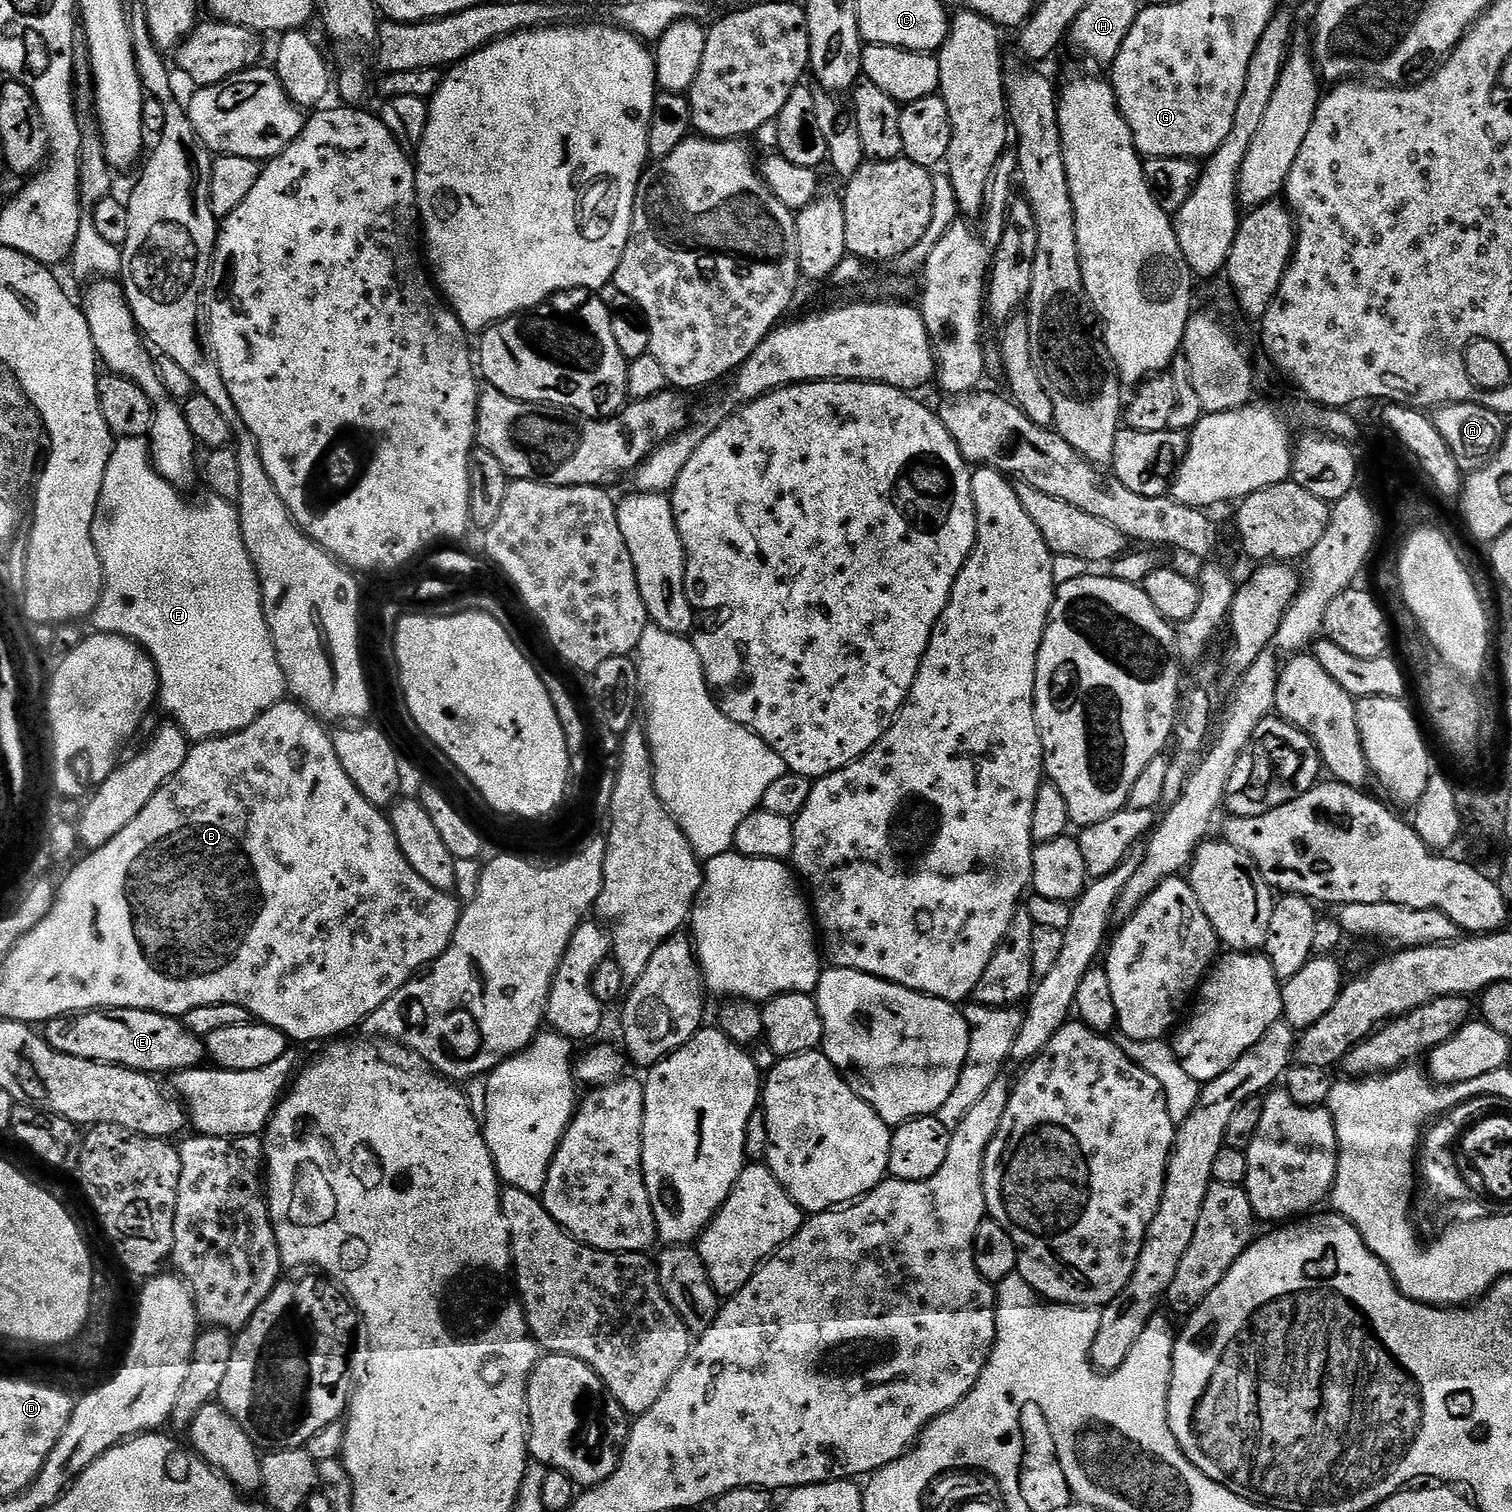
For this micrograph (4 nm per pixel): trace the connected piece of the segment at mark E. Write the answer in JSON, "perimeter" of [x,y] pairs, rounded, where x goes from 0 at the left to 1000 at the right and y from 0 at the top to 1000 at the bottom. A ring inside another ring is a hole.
{"perimeter":[[[69,667],[62,669],[54,669],[48,673],[39,672],[28,678],[28,685],[33,692],[41,697],[46,697],[49,700],[57,700],[68,704],[81,705],[89,709],[116,710],[124,706],[132,706],[136,701],[136,688],[128,684],[122,679],[121,674],[91,667]]]}

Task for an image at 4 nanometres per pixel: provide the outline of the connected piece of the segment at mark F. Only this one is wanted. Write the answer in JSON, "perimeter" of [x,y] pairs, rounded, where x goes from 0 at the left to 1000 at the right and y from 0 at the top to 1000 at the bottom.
{"perimeter":[[[79,290],[75,293],[73,306],[70,306],[70,313],[67,316],[67,324],[65,329],[65,341],[63,345],[61,346],[61,357],[63,359],[65,369],[69,378],[69,390],[65,401],[60,406],[60,412],[62,413],[60,415],[63,417],[83,421],[97,431],[106,449],[105,468],[108,468],[114,473],[112,474],[113,478],[117,479],[124,487],[125,490],[132,491],[142,487],[149,487],[165,480],[165,478],[168,478],[174,471],[179,470],[179,467],[185,466],[188,462],[189,453],[187,440],[180,427],[180,420],[175,408],[175,396],[172,393],[172,383],[159,353],[158,338],[151,331],[142,329],[138,330],[138,336],[129,336],[119,328],[121,327],[110,319],[101,309],[101,300],[97,290]]]}

